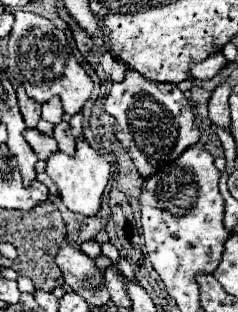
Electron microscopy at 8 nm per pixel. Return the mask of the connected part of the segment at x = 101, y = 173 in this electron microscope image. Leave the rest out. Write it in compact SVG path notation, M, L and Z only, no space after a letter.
M80 140L76 144L74 156L68 156L64 152L56 152L50 156L50 160L46 164L48 164L46 174L58 186L64 206L72 212L82 214L82 216L96 216L100 210L102 192L110 180L110 164L86 140Z

